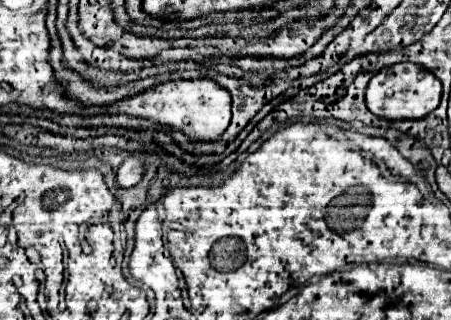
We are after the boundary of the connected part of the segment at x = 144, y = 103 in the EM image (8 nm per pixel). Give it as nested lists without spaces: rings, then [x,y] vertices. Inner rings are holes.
[[[188,79],[188,81],[168,81],[168,83],[160,83],[156,87],[150,87],[134,97],[128,97],[120,103],[112,103],[106,105],[104,109],[114,109],[118,113],[124,115],[132,115],[132,117],[142,117],[142,119],[150,119],[162,125],[170,125],[180,129],[184,135],[192,137],[192,139],[218,139],[228,123],[230,123],[230,105],[232,105],[232,97],[230,93],[220,87],[216,81],[212,79]]]

